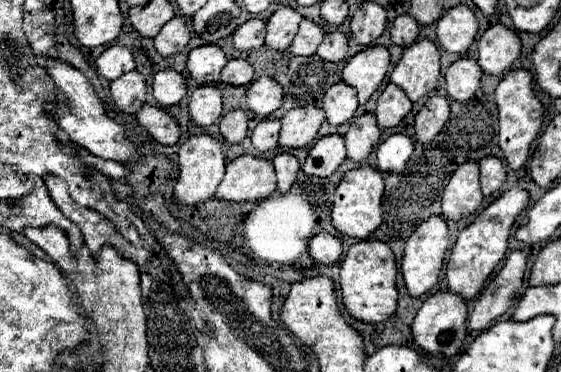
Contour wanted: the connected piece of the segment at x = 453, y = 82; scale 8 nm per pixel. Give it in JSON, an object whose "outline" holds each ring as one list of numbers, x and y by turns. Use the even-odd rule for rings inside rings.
{"outline":[[459,58,445,72,447,94,461,102,469,100,475,94,475,90,479,88,481,76,483,76,483,72,475,58]]}

